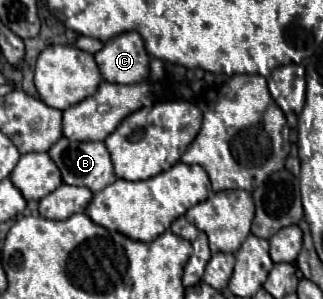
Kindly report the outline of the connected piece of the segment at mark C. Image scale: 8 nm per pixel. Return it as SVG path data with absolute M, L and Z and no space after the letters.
M124 32L120 36L110 38L104 42L104 48L94 54L96 64L104 76L104 80L114 82L114 84L136 84L148 78L148 66L150 66L150 56L146 54L144 42L138 32Z

